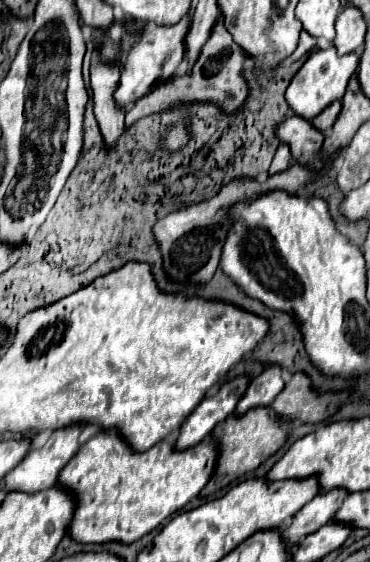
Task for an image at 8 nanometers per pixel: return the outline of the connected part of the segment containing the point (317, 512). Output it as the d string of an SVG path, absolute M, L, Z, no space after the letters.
M337 487L337 489L329 489L313 497L313 501L309 501L285 527L285 539L297 545L305 535L323 527L337 513L337 509L341 507L347 495L349 495L347 489Z

